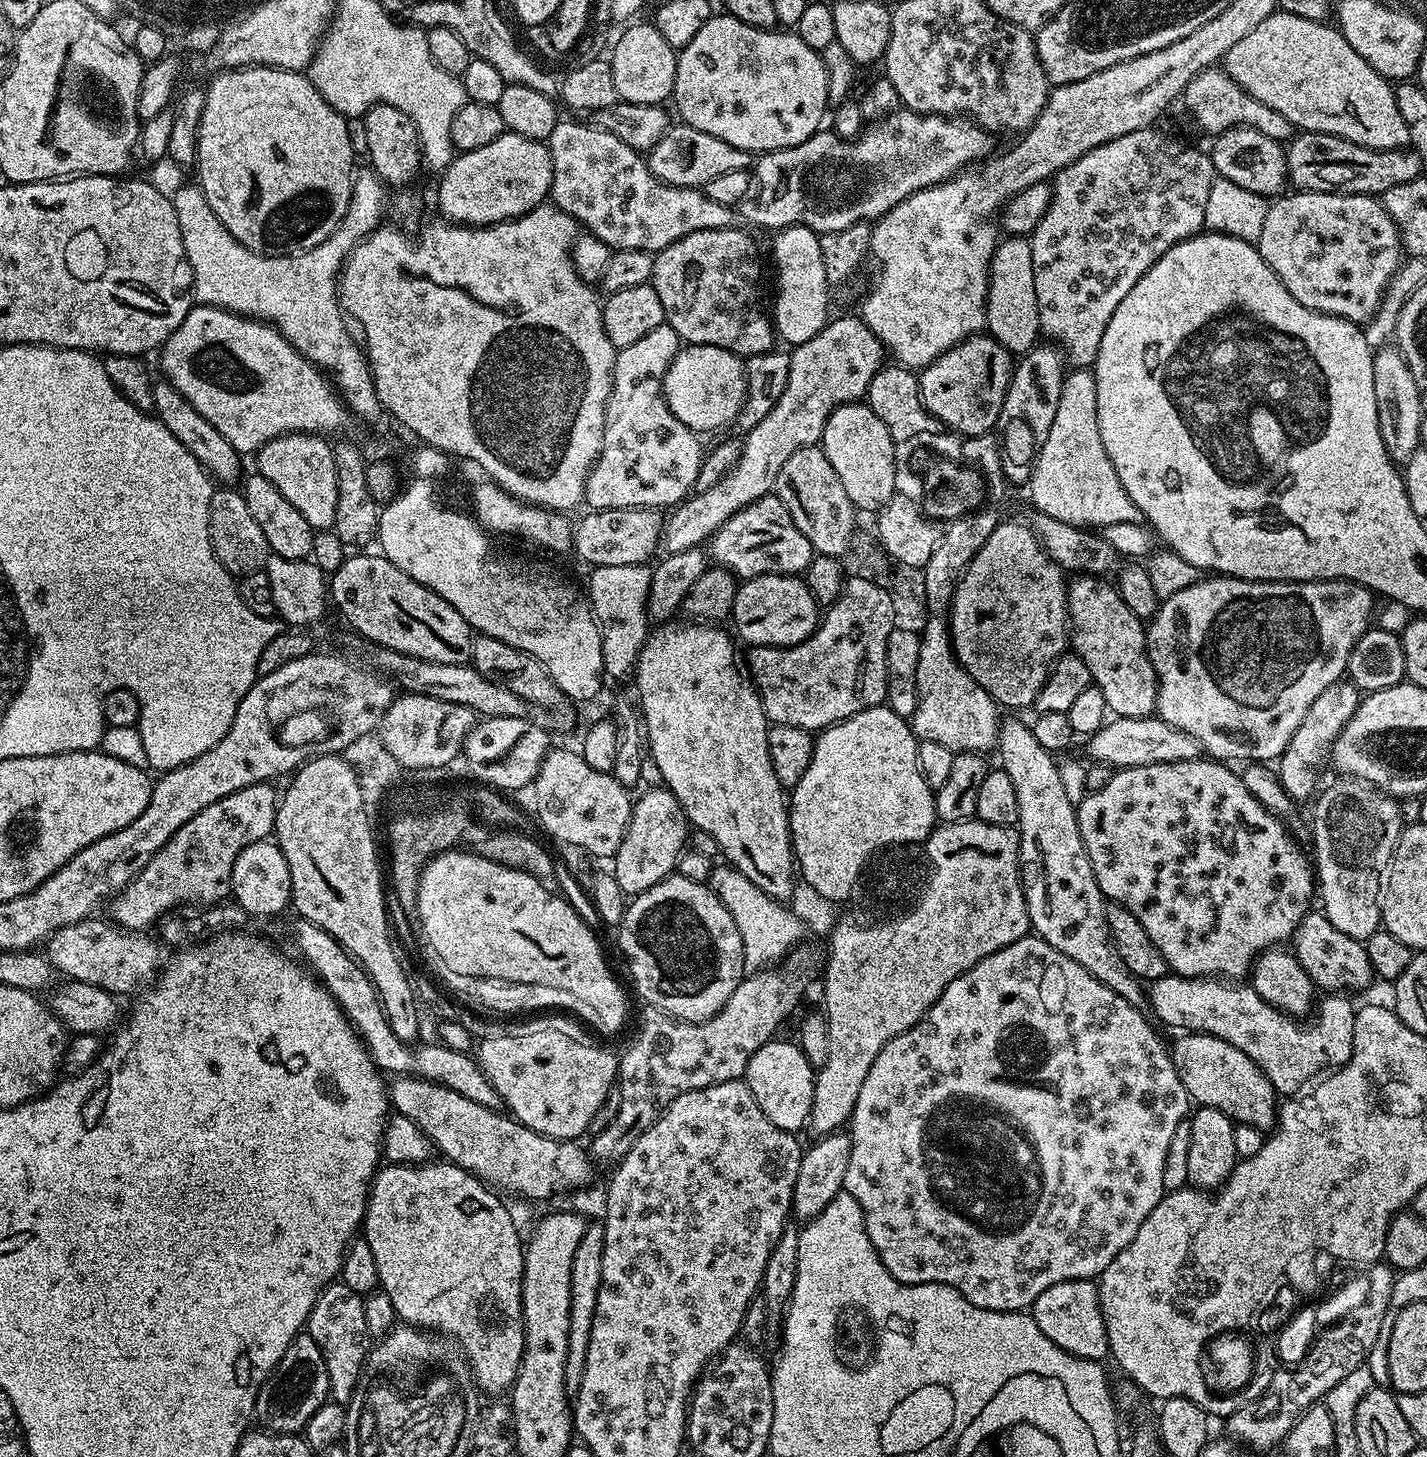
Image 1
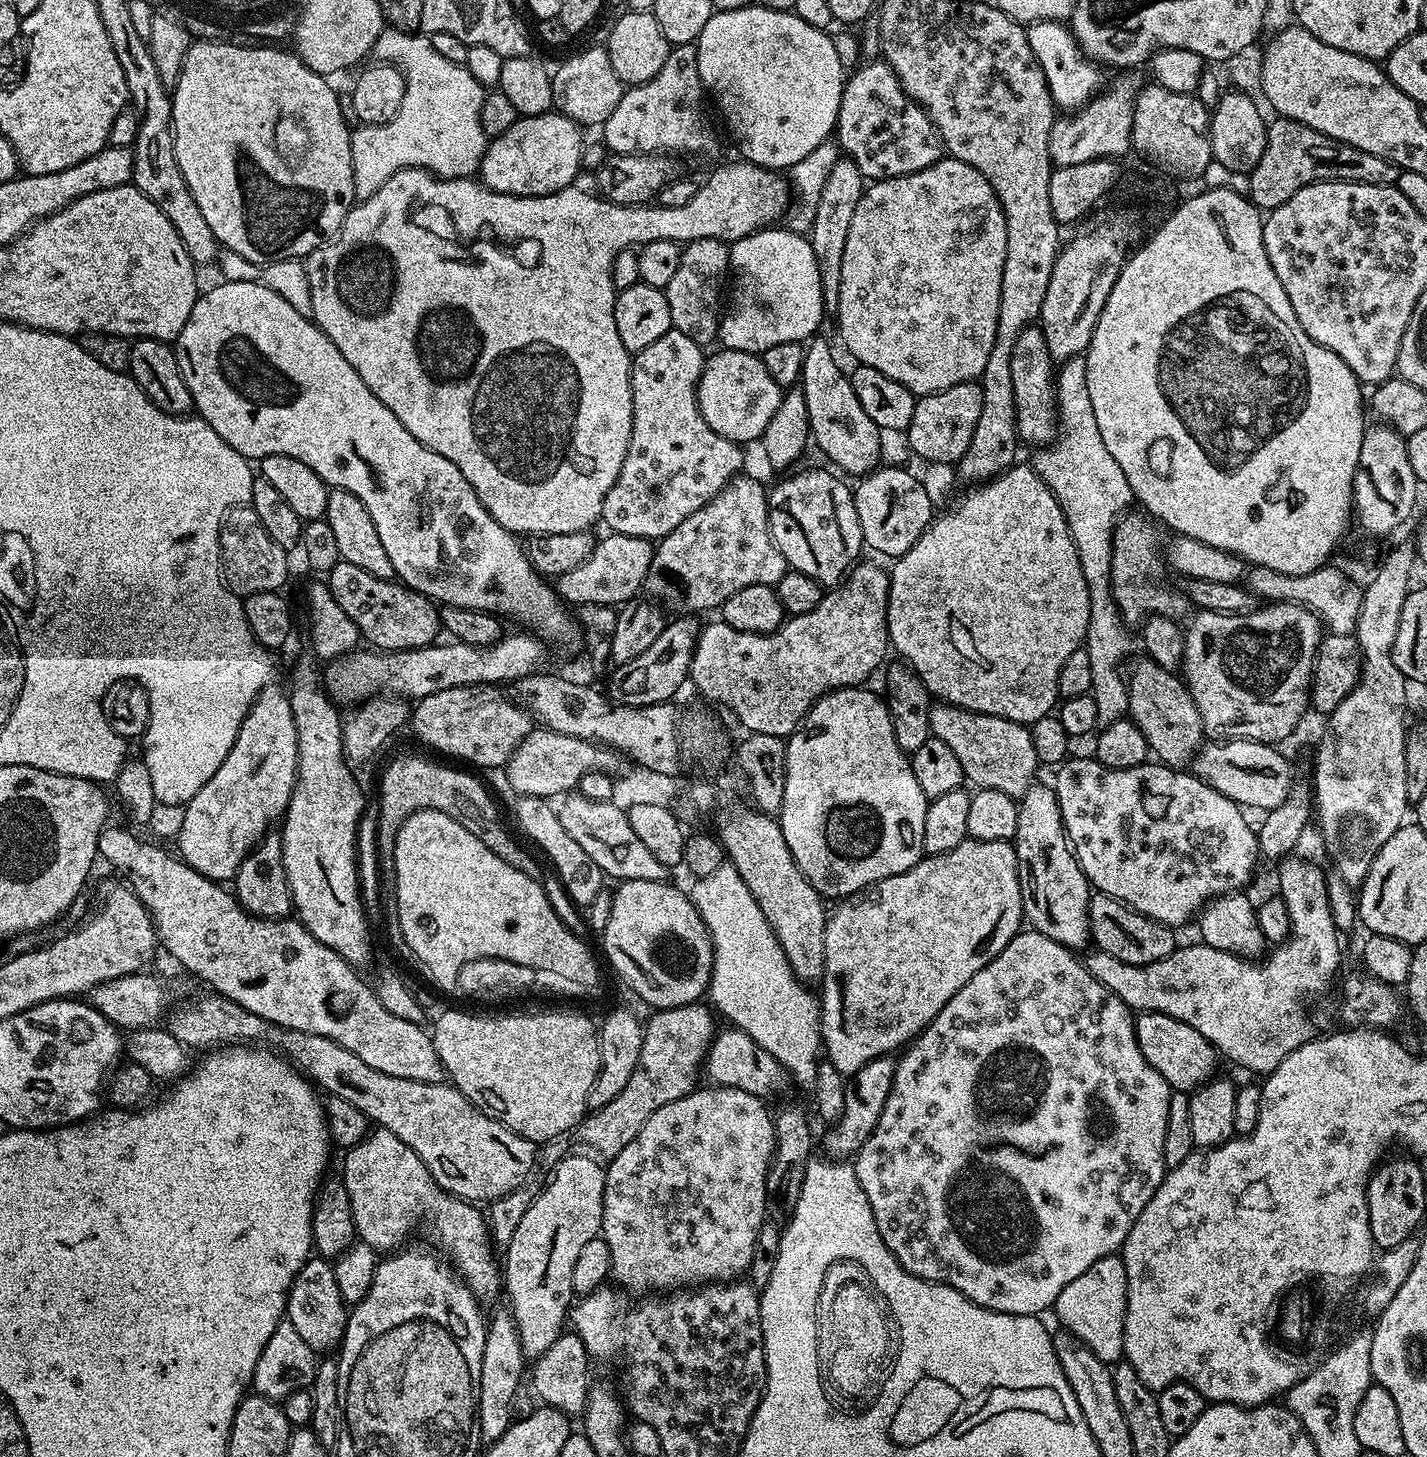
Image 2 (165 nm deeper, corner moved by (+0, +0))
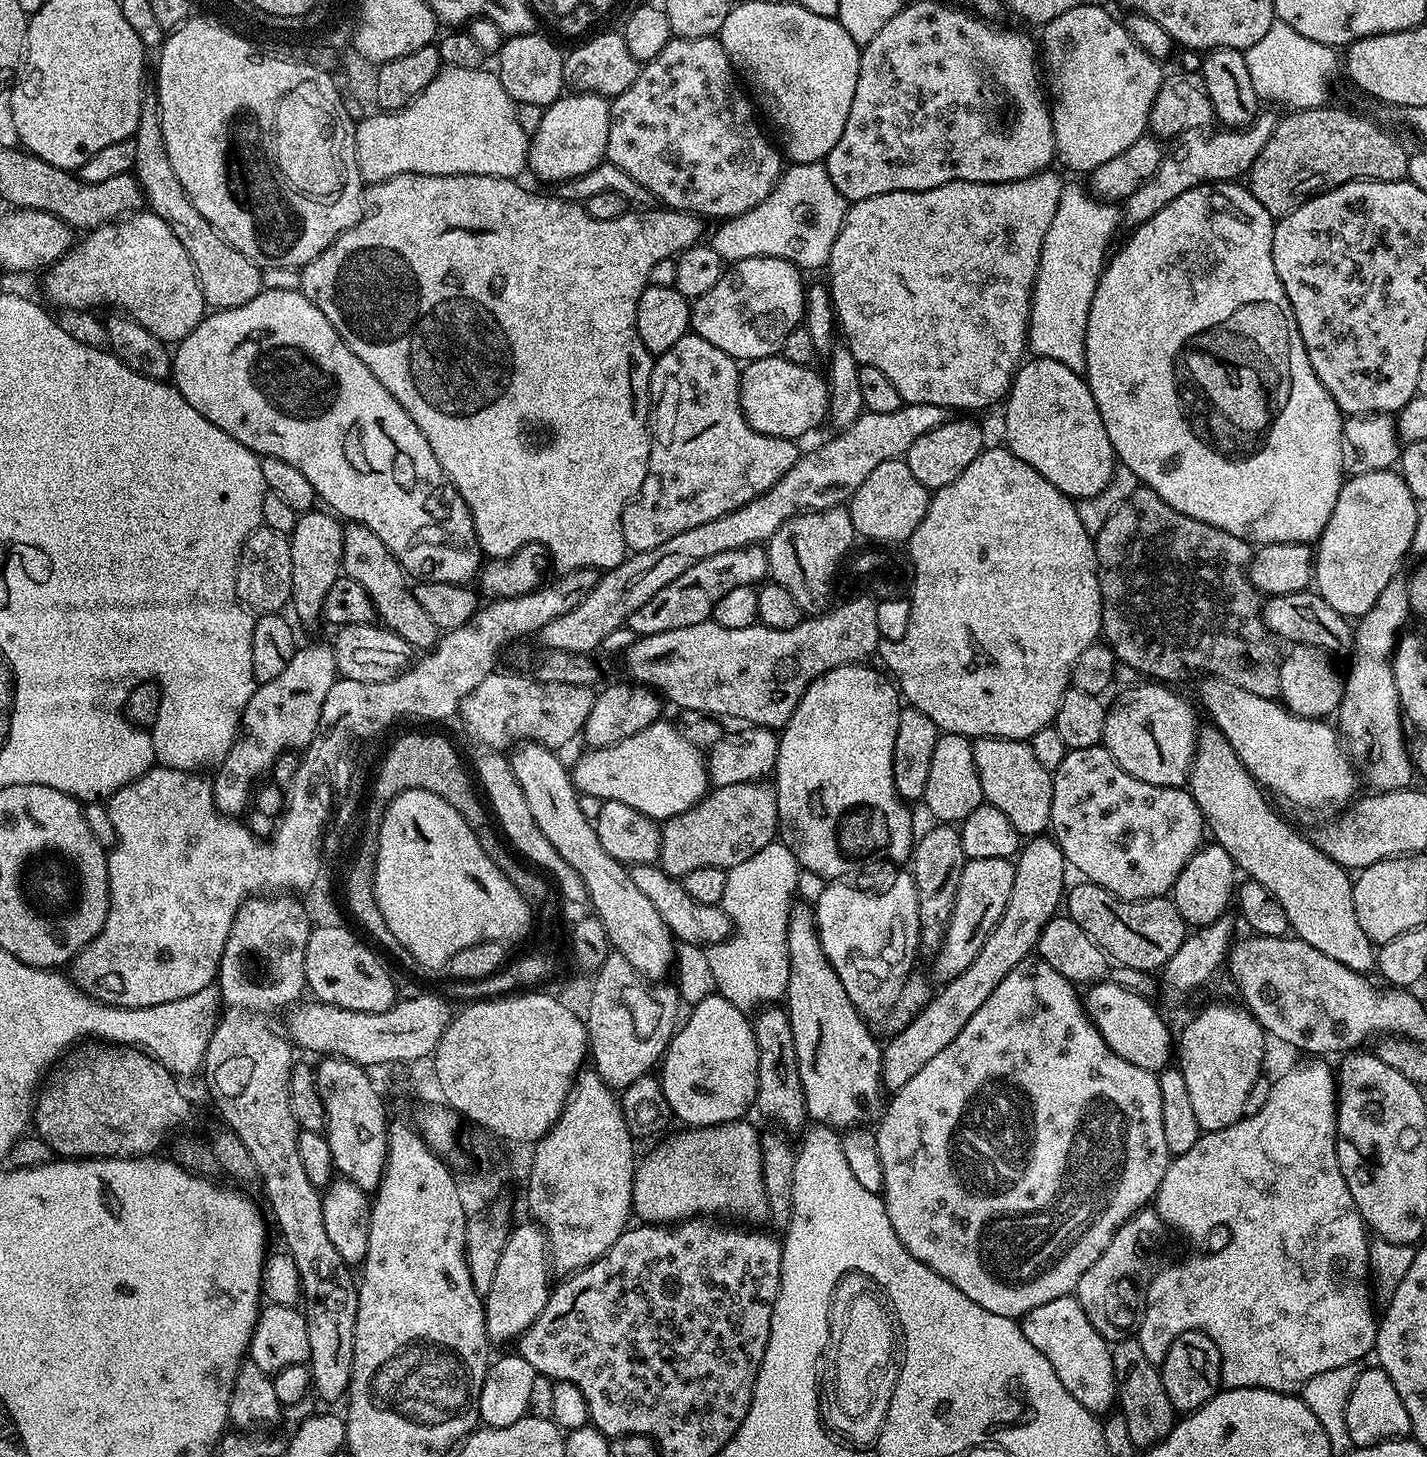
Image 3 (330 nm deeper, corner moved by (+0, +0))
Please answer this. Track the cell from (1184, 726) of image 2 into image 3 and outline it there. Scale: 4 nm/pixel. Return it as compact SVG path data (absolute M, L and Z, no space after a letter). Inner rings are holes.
M1215 726L1207 727L1201 727L1196 737L1196 757L1186 784L1204 815L1211 839L1224 847L1248 880L1258 881L1282 902L1295 939L1322 950L1350 970L1371 973L1376 966L1376 948L1358 926L1349 869L1334 862L1302 833L1288 828L1268 805L1264 790L1246 770L1234 746Z

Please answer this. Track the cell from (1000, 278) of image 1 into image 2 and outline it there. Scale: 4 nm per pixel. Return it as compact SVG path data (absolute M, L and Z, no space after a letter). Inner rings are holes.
M1033 326L1024 331L1018 346L1014 350L1011 370L1014 373L1014 402L1016 403L1016 430L1019 439L1025 445L1047 446L1058 435L1057 381L1054 379L1054 361L1050 354L1050 346L1046 346L1046 338L1039 327Z

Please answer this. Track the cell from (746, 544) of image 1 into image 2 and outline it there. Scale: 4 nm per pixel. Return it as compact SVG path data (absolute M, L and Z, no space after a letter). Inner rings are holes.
M742 474L732 480L711 504L707 504L701 512L696 512L655 545L652 565L644 579L644 588L652 588L653 601L668 606L672 600L680 614L708 612L711 608L720 610L723 609L726 598L738 594L738 590L746 590L746 586L759 584L774 586L789 572L786 558L772 541L772 532L768 528L767 487L764 488L758 481L747 476Z

